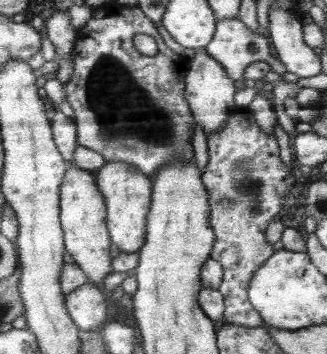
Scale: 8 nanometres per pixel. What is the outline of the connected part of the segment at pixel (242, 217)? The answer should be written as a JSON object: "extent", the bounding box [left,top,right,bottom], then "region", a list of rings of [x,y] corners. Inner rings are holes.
{"extent":[202,113,293,327],"region":[[[251,113],[233,115],[223,130],[206,136],[209,159],[207,168],[203,170],[202,181],[207,183],[207,191],[211,191],[211,207],[213,207],[211,223],[215,223],[215,231],[219,231],[219,247],[215,247],[215,255],[210,255],[210,259],[218,261],[223,267],[223,281],[218,287],[225,305],[223,321],[229,324],[237,323],[247,327],[257,327],[264,321],[261,321],[261,315],[247,299],[247,289],[255,271],[274,254],[273,244],[265,239],[265,227],[281,211],[281,205],[285,201],[283,195],[291,191],[293,177],[289,175],[287,167],[279,159],[279,147],[277,147],[275,137],[263,135]],[[223,198],[229,200],[227,207],[222,205]]]}

